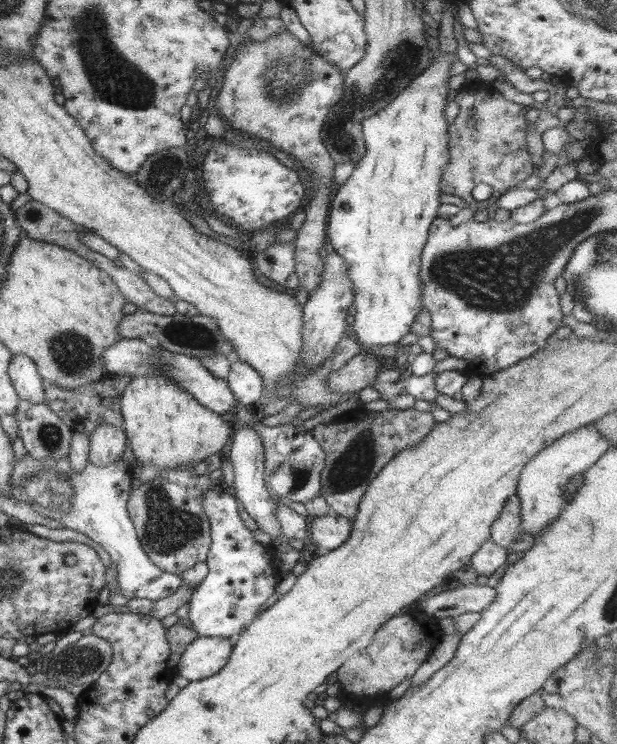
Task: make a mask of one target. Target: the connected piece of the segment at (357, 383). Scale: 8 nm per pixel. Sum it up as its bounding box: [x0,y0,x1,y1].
[326,352,380,394]

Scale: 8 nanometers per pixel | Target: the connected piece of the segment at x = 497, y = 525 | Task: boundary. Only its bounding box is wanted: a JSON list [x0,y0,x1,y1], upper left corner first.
[490,494,522,549]

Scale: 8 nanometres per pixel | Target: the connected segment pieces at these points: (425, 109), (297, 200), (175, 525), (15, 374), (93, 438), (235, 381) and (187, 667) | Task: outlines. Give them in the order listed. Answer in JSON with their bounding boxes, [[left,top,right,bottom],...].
[[327,41,458,348],[202,139,306,234],[128,466,225,575],[8,355,46,403],[89,422,127,466],[225,360,264,405],[177,636,233,682]]

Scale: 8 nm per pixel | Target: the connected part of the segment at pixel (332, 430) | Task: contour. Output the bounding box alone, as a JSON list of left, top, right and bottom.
[312,408,438,522]

